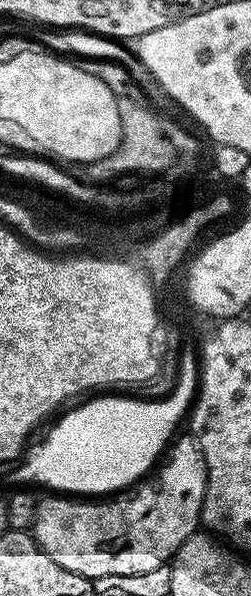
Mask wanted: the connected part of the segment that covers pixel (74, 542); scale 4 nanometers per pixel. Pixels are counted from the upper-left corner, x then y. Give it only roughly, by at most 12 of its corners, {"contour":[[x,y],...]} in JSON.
{"contour":[[192,436],[108,499],[42,496],[31,530],[59,567],[143,575],[198,532]]}

